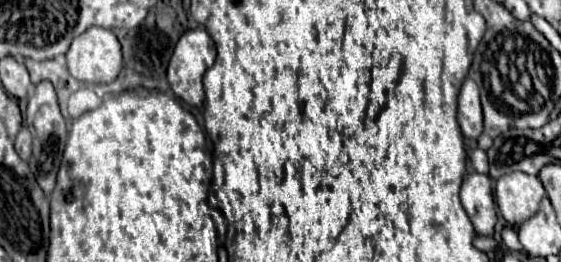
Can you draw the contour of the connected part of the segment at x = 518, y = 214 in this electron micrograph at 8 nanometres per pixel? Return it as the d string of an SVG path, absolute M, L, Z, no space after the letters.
M511 172L497 180L495 184L495 200L501 216L507 224L519 226L527 218L531 218L545 196L545 188L537 176Z

